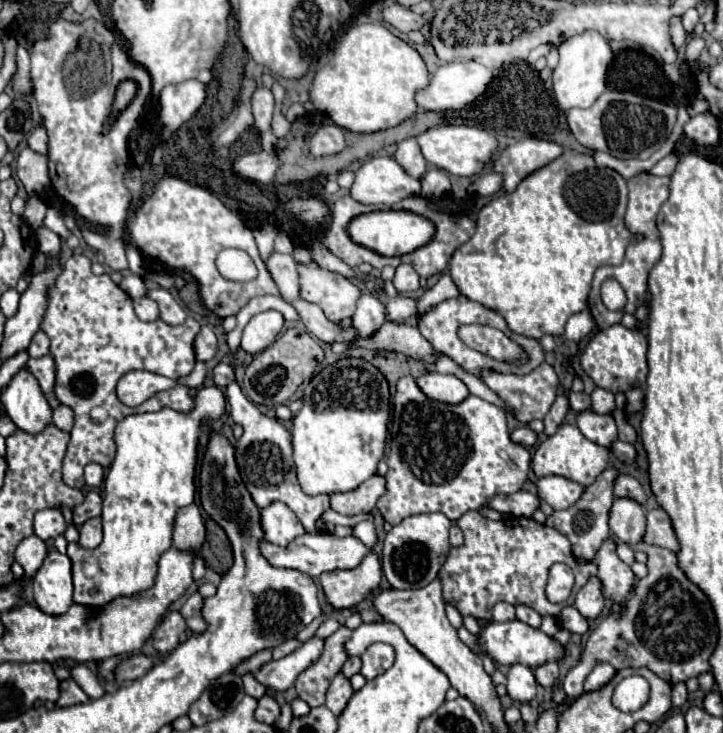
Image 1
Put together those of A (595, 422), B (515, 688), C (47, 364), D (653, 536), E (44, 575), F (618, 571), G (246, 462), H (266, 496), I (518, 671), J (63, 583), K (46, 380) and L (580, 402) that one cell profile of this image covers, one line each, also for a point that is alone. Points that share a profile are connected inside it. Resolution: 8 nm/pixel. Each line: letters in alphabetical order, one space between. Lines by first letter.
A
B I
C K
D
E J
F
G H
L

